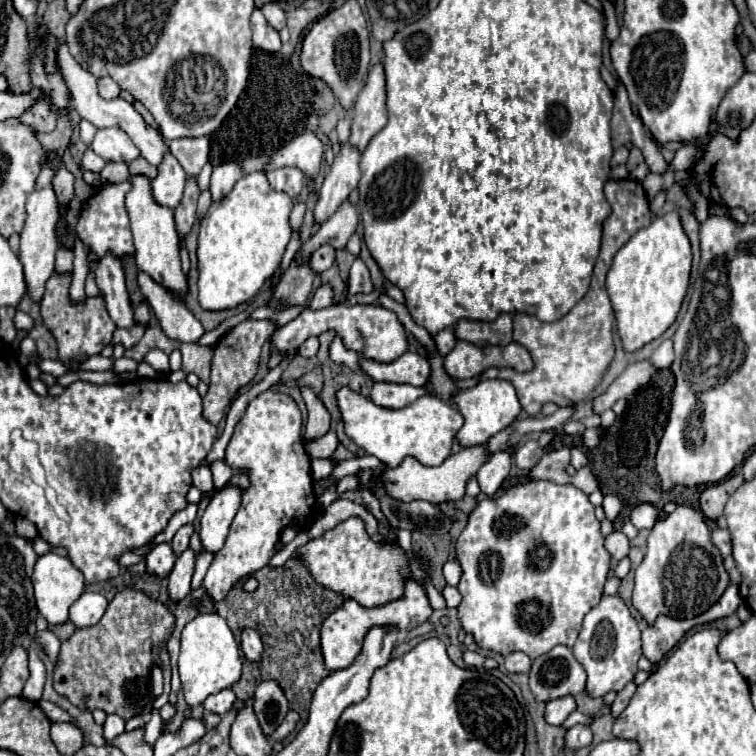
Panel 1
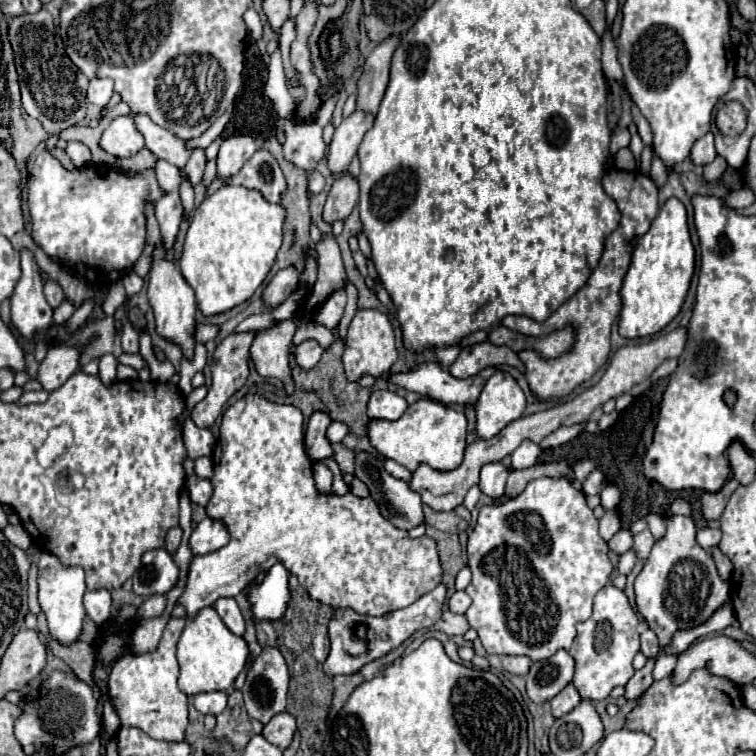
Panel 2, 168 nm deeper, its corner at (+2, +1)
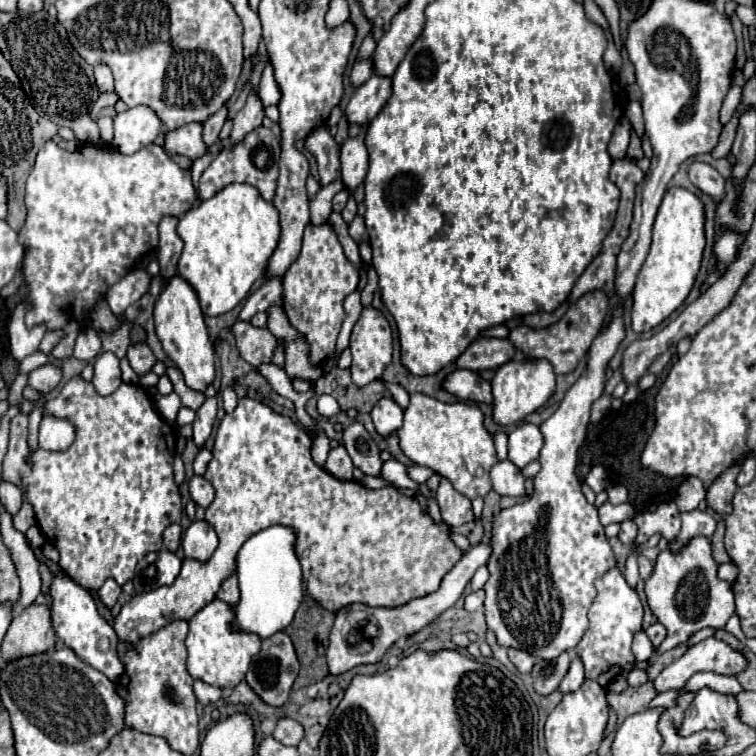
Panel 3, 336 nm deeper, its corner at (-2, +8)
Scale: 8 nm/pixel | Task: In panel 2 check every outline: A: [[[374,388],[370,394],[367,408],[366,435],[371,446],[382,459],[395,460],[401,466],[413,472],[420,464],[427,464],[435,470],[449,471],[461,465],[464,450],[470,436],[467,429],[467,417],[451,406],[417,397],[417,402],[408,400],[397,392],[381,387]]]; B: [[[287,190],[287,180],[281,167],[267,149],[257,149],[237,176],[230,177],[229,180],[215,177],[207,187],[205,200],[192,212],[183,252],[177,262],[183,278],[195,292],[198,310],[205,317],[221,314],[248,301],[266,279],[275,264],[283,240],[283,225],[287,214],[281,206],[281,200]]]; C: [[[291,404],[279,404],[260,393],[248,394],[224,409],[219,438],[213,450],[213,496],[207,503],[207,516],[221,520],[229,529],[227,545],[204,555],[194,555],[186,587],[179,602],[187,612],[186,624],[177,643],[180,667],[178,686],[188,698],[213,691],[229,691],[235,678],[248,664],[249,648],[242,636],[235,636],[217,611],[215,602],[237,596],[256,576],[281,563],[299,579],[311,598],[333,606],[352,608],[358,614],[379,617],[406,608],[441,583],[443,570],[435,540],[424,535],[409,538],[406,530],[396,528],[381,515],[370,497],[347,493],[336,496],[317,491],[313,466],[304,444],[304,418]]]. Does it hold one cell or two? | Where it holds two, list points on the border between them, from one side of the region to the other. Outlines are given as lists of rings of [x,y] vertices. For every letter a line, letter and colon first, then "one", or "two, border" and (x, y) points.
A: two, border (410, 401), (402, 414), (394, 420), (372, 417), (370, 419)
B: two, border (206, 196), (224, 183), (233, 183), (255, 188), (268, 201), (280, 203)
C: two, border (213, 607), (211, 605), (203, 607), (186, 621)

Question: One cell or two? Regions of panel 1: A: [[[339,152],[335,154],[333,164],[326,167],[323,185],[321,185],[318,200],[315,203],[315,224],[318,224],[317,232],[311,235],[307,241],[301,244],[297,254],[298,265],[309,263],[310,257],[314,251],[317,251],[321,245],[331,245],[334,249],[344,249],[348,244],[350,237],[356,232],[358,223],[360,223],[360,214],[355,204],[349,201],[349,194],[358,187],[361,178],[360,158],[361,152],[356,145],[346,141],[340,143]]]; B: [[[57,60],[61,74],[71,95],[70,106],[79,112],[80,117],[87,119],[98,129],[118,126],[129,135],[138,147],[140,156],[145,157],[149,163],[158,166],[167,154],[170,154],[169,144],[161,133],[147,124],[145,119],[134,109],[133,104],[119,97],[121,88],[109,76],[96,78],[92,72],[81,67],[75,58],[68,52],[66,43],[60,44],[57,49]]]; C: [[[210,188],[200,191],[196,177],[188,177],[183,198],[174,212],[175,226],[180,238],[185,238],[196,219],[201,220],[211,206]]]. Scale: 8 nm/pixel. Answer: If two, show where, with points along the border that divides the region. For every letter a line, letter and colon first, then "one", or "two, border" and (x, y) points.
A: two, border (348, 198), (323, 222), (318, 224)
B: two, border (98, 78), (96, 86), (101, 96), (105, 99), (118, 96)
C: two, border (202, 191), (199, 194), (195, 209), (195, 216), (197, 218)

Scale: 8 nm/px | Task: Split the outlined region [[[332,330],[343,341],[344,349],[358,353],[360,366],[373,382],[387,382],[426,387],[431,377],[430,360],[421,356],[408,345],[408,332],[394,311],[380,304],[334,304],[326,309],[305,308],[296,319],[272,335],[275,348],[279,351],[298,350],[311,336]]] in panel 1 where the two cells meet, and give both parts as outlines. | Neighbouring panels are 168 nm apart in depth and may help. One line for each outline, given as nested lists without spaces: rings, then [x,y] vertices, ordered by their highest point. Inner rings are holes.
[[[338,303],[319,310],[307,307],[296,319],[276,331],[272,335],[271,342],[279,351],[298,350],[309,337],[318,337],[321,333],[330,330],[339,335],[340,341],[343,341],[344,349],[349,349],[358,353],[360,357],[379,363],[391,363],[411,349],[407,340],[409,333],[400,323],[398,315],[378,303],[372,305],[342,305]]]
[[[410,349],[391,363],[379,363],[360,357],[360,366],[373,382],[387,382],[426,387],[431,377],[430,360]]]

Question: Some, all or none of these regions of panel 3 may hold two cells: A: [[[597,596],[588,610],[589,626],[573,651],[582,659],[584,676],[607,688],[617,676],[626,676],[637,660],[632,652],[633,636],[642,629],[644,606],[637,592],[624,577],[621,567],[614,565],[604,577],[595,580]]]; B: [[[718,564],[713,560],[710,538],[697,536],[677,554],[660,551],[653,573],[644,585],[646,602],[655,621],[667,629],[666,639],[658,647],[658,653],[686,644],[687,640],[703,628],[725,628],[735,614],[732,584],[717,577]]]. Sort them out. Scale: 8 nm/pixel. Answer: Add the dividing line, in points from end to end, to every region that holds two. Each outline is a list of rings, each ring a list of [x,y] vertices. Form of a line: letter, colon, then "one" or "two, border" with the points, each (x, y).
A: one
B: one

